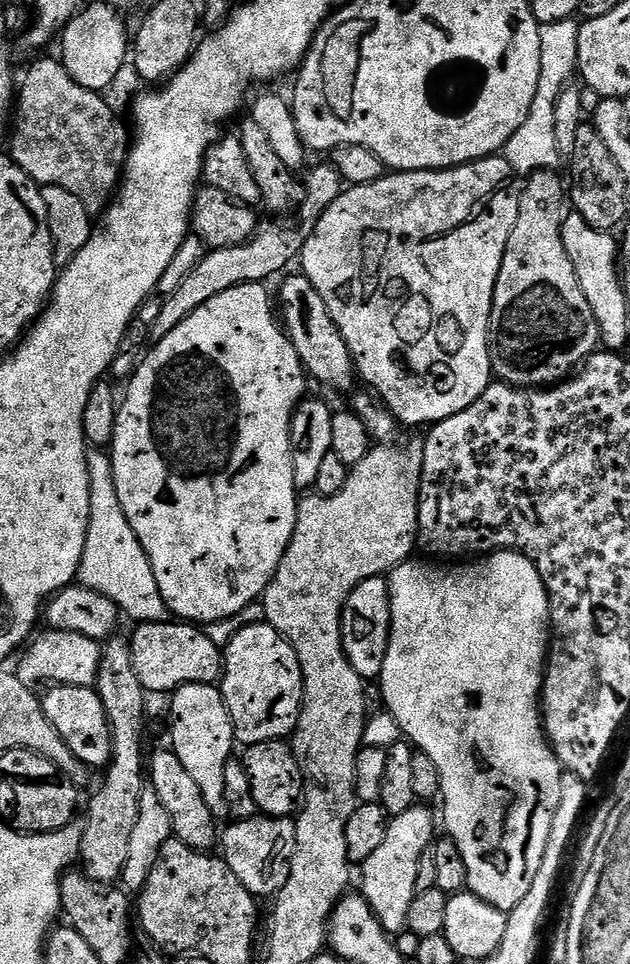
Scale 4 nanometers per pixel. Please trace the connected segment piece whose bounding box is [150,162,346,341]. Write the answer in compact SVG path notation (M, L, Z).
M325 162L325 164L316 164L312 169L310 168L307 169L308 177L302 180L302 199L298 204L300 224L304 227L304 232L300 228L291 228L288 224L261 223L257 227L255 236L244 244L211 249L202 258L202 262L198 262L198 266L194 266L194 270L190 270L190 274L186 274L182 286L178 286L178 290L174 290L174 294L164 297L162 310L150 329L153 341L161 340L166 334L170 334L170 330L174 330L174 326L178 326L178 322L190 318L190 314L194 314L194 310L198 310L198 306L210 302L210 298L218 298L218 294L222 294L222 290L230 290L239 284L268 282L271 276L279 277L285 271L283 268L291 260L293 263L299 257L301 250L304 249L305 230L312 229L319 222L321 214L340 197L340 193L346 187L335 164Z

